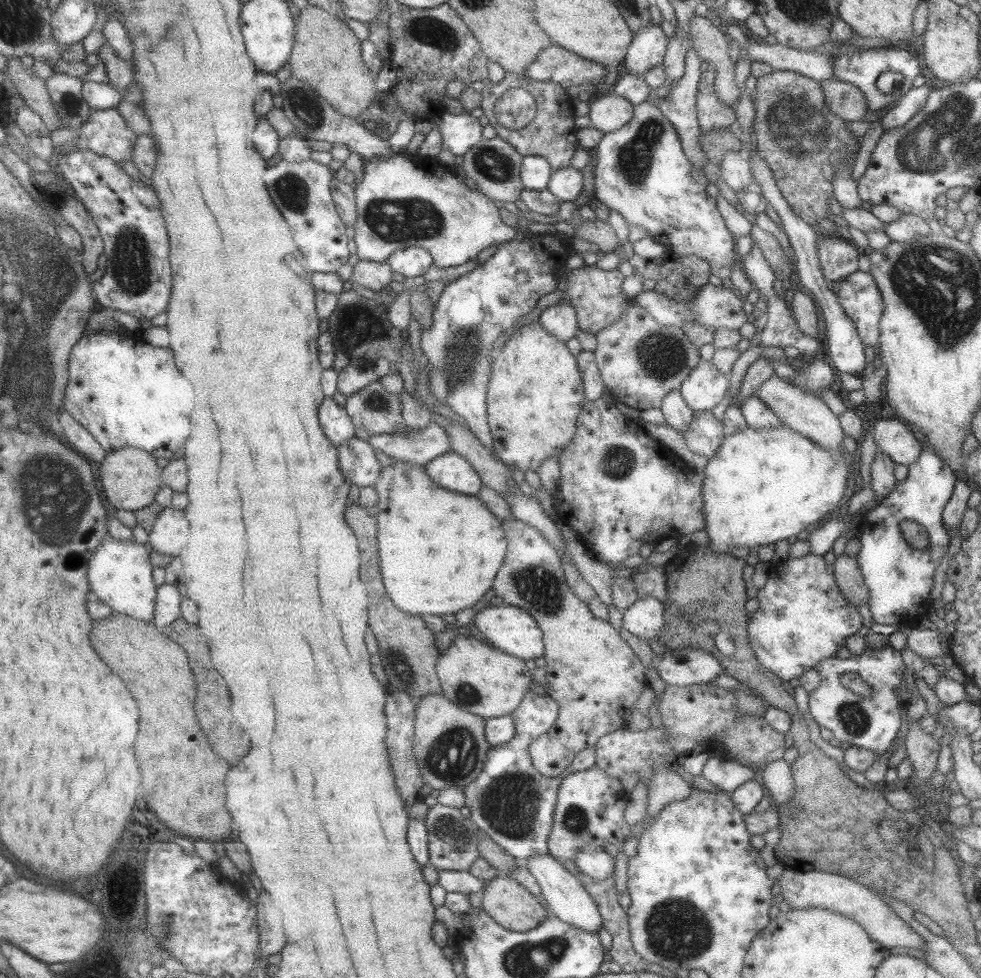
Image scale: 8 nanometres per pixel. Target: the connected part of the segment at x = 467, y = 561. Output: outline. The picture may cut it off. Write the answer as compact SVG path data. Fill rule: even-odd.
M393 460L389 467L384 467L380 473L380 478L374 488L379 496L378 515L375 517L378 524L378 546L380 546L380 568L382 568L382 576L384 576L384 584L386 590L392 598L392 602L396 604L396 608L400 608L403 612L410 614L432 614L440 617L442 614L450 616L450 614L458 613L458 610L470 608L476 602L482 600L482 596L488 592L488 588L492 586L502 562L504 562L507 551L506 533L503 529L501 520L477 497L477 495L460 494L452 492L447 488L442 488L431 481L431 478L425 473L425 468L422 464L412 464L411 462L402 462Z

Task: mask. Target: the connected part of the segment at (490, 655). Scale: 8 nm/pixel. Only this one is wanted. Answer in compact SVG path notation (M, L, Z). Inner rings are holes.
M456 636L452 646L439 656L436 664L441 692L462 710L486 718L510 715L530 690L532 674L526 662L496 649L478 637Z

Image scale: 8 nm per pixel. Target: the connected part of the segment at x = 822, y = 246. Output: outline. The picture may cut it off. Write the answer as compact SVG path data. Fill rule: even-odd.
M819 233L818 260L826 280L842 280L858 270L858 246L840 236Z

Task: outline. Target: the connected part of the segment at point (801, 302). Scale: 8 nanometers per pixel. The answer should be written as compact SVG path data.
M796 286L789 294L793 317L797 320L799 329L808 336L817 338L820 332L820 318L816 312L816 302L808 293L801 292Z

